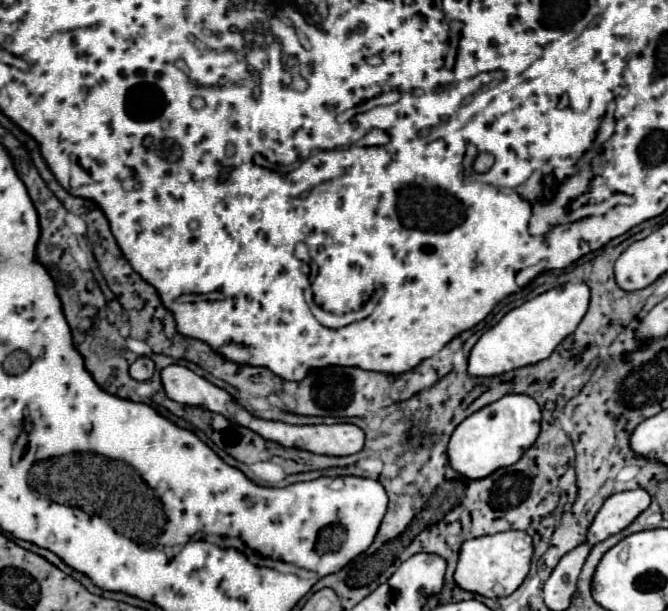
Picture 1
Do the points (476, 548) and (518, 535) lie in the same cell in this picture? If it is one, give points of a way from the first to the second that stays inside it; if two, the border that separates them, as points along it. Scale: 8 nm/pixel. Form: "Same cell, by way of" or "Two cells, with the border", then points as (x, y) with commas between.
Same cell, by way of (497, 548)

